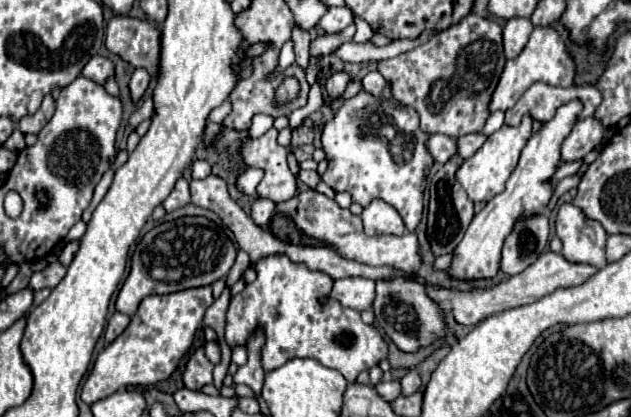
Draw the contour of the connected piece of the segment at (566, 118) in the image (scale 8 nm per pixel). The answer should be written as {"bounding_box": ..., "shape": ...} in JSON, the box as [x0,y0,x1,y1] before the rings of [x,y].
{"bounding_box":[449,101,581,279],"shape":[[[571,101],[571,103],[563,105],[563,107],[559,107],[555,117],[549,123],[545,123],[537,131],[537,135],[533,135],[527,141],[527,145],[525,145],[525,149],[521,153],[519,165],[511,173],[505,191],[499,193],[497,197],[493,197],[485,205],[485,209],[473,217],[463,241],[455,249],[455,257],[453,257],[453,263],[449,267],[449,273],[453,277],[459,277],[459,279],[495,277],[495,273],[499,271],[503,241],[509,235],[509,231],[513,229],[515,221],[521,215],[535,215],[535,213],[543,213],[547,209],[547,203],[549,203],[551,193],[553,193],[553,185],[547,183],[547,181],[553,177],[555,169],[561,165],[561,159],[559,159],[561,143],[565,141],[565,137],[573,129],[579,111],[581,111],[579,101]]]}

